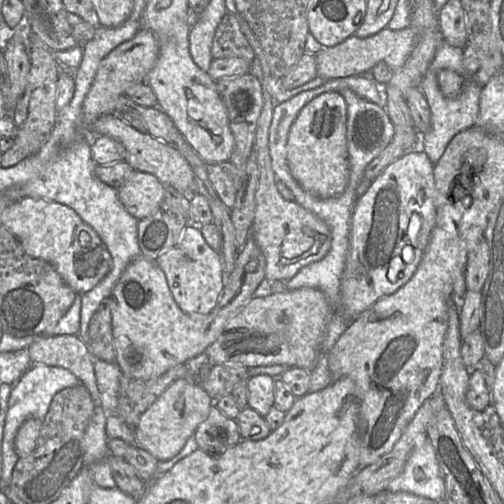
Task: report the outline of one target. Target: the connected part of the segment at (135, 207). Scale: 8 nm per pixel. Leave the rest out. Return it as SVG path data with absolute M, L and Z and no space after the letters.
M132 170L122 185L117 188L125 209L137 220L156 212L164 200L164 185L154 175Z

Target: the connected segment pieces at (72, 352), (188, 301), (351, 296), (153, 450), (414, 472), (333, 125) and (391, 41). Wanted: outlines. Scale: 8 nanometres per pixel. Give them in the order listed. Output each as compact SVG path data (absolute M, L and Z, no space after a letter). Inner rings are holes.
M38 335L28 350L32 363L62 367L73 373L89 391L95 405L100 405L94 356L78 335Z
M189 223L177 245L159 256L156 263L165 273L171 293L182 311L208 315L215 308L224 289L222 257L208 245L198 225Z
M418 144L388 165L357 199L352 212L349 249L340 285L342 309L350 320L380 298L395 293L412 278L419 266L437 219L434 165ZM414 213L421 216L421 229L413 252L407 231Z
M179 379L172 383L142 414L134 429L136 445L149 452L158 461L176 456L192 436L199 424L205 421L214 400L194 379Z
M429 438L410 454L403 471L388 484L386 490L392 493L407 492L444 502L445 481Z
M339 92L324 93L298 114L287 141L287 163L291 175L308 193L327 199L340 195L349 180L346 142L347 105Z
M410 27L399 31L386 28L368 38L358 38L353 35L334 47L323 49L316 55L317 75L326 81L359 76L371 71L379 62L385 62L395 71L405 64L417 42L418 33Z

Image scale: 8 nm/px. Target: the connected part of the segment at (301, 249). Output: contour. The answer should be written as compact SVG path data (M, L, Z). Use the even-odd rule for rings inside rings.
M266 82L263 83L264 104L258 119L254 141L255 160L259 166L259 183L256 190L256 211L250 236L253 237L266 259L265 279L268 281L287 281L297 274L304 266L323 259L331 248L331 232L328 225L313 212L305 209L295 201L283 198L278 190L277 178L272 168L269 154L269 128L273 118L274 107L279 104L274 101L267 90Z

